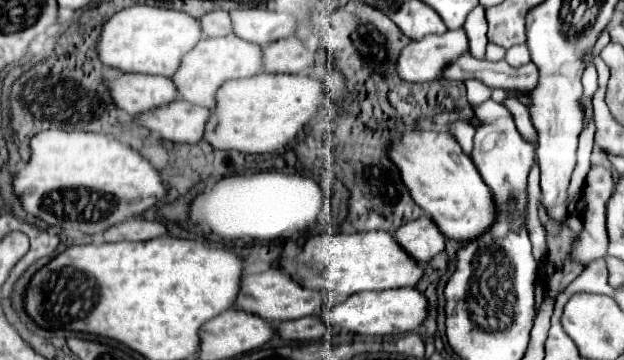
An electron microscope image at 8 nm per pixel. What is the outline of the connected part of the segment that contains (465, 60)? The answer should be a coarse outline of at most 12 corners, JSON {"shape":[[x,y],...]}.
{"shape":[[463,55],[443,77],[479,79],[487,87],[527,91],[537,85],[535,63],[511,67]]}

